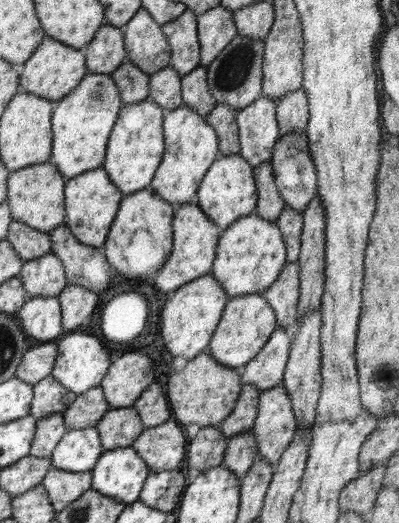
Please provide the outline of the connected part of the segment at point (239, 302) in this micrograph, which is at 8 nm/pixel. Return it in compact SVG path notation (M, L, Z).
M260 294L232 297L225 305L206 352L220 364L241 370L259 353L277 327L274 309Z

